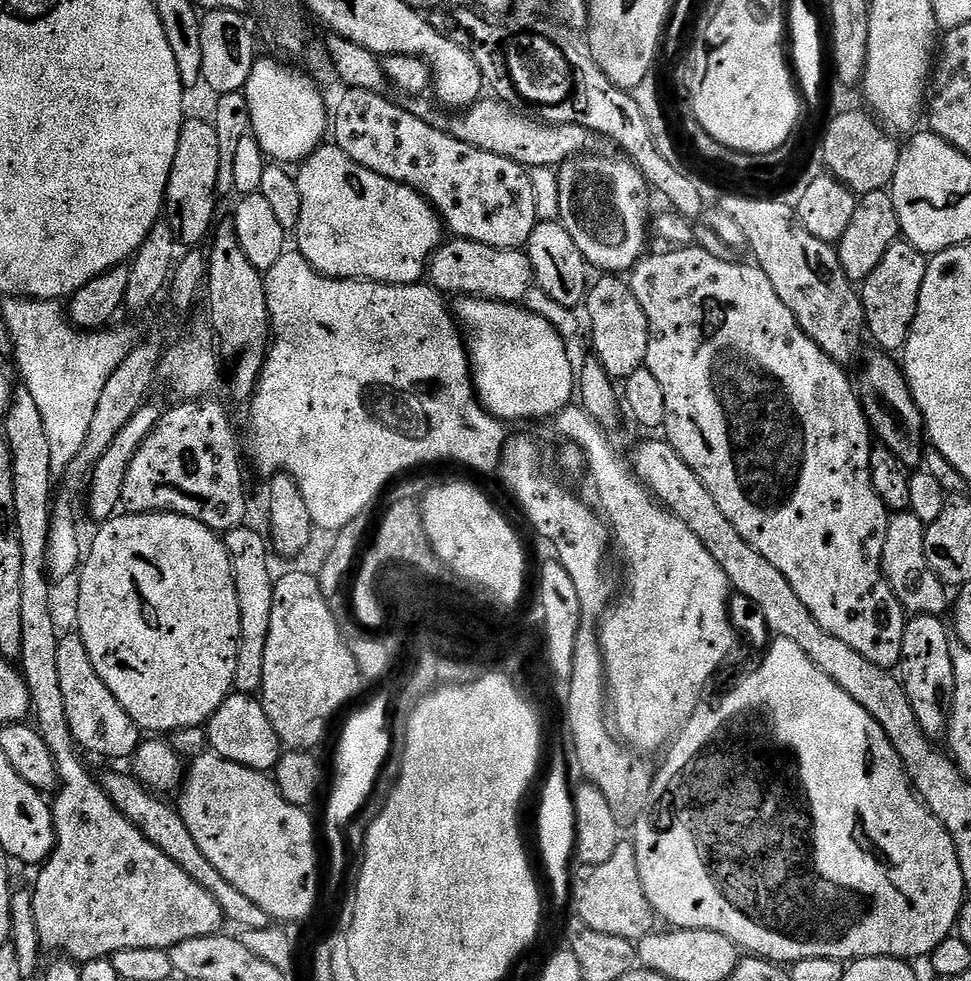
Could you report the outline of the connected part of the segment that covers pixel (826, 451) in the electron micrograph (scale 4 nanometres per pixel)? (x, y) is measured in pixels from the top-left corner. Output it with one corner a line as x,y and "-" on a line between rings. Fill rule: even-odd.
676,246
672,252
664,252
661,256
645,255
639,260
630,273
630,283
634,298
642,306
646,314
646,322
650,330
650,342
646,346
644,367
658,378
662,386
662,395
666,398
666,418
664,419
663,435
673,450
679,454
710,492
710,498
718,504
718,510
730,520
730,526
738,530
742,538
770,566
777,568
790,582
794,594
806,606
806,610
814,616
814,622
832,634
841,642
846,642
853,650
858,650
862,658
870,658
874,666
882,666
889,670
895,669
900,662
902,654
902,634
906,623
906,613
892,592
892,587
884,579
880,566
882,550
886,542
889,511
882,501
874,494
870,482
870,454
874,447
874,437
868,427
868,419
860,409
860,399
850,376
845,369
831,360
828,355
798,326
794,314
786,310
786,302
774,294
774,286
770,286
770,278
755,263
740,264
736,260
722,260
713,258
695,246

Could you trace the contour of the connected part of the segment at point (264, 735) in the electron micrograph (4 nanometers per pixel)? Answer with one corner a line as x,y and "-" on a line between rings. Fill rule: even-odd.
231,693
215,711
206,725
209,749
227,761
236,762
248,769
270,772
282,755
282,745
266,718
259,699
247,693

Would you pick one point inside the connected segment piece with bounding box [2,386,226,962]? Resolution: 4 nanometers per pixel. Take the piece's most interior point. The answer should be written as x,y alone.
105,888

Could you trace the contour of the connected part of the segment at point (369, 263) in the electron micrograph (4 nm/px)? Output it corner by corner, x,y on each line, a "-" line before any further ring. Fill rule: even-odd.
332,142
317,148
307,160
303,161
299,165
295,177
298,194
302,198
302,214
298,218
298,226
294,233
295,247
310,262
310,266
315,272
321,272
323,276
328,276
331,280
375,280
377,284
418,284
425,279
428,262
432,259
433,252
442,243
442,237
440,237
442,221
436,215
435,208
419,192
415,192
414,189
408,188
404,184
394,182
382,174
374,174
370,170
358,166
358,162
350,159
342,149
337,148

